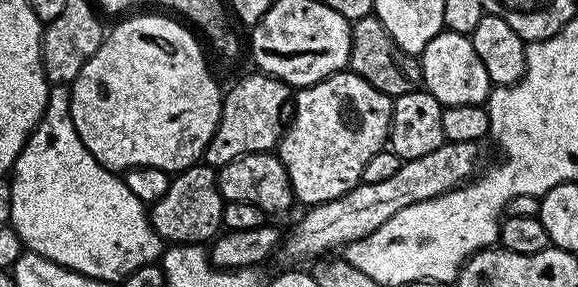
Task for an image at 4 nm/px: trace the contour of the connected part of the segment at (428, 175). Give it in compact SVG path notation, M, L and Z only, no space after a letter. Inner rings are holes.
M444 141L440 147L433 149L433 153L425 153L425 157L400 162L397 173L392 173L385 181L361 181L333 201L308 206L304 210L307 212L303 220L292 229L291 236L282 240L281 255L287 259L311 259L334 247L343 249L361 237L370 237L377 229L381 229L381 225L385 225L385 221L389 221L389 217L401 213L401 209L409 209L409 205L441 197L462 187L480 170L479 149L479 143Z

